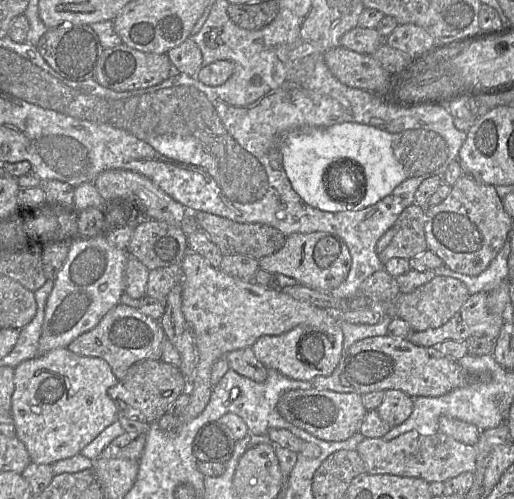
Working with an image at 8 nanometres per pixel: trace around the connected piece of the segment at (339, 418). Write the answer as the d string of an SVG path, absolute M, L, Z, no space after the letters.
M290 390L281 395L277 403L280 415L318 439L343 441L359 432L360 425L368 412L363 405L363 395L338 393L330 390Z

